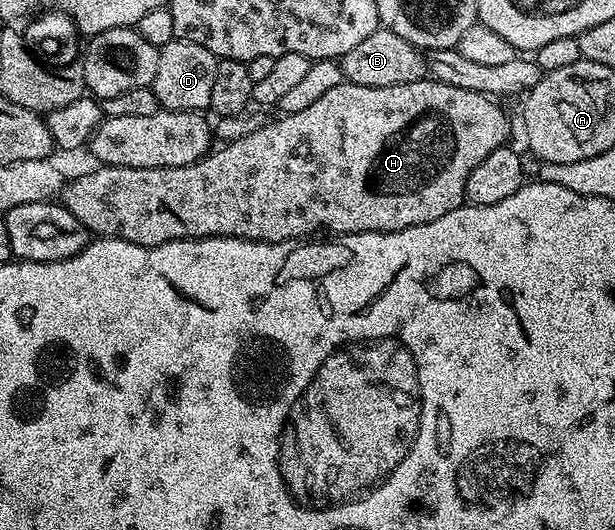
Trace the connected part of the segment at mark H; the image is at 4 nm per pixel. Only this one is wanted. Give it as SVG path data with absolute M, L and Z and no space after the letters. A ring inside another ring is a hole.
M430 77L420 82L397 84L385 88L365 88L344 80L337 88L325 92L309 108L301 112L284 114L276 117L276 122L265 122L253 132L237 140L212 149L203 158L188 166L173 168L125 168L124 166L96 165L96 170L83 174L66 183L61 191L62 205L67 207L77 220L92 235L104 238L124 238L138 246L160 246L178 238L244 238L254 242L294 242L306 239L314 230L328 230L328 235L356 234L357 232L397 232L401 228L413 228L417 224L429 224L429 220L438 220L445 212L464 205L467 193L465 184L469 172L489 156L507 139L507 118L498 101L488 98L481 92L469 92L469 88L453 88L453 84L436 82Z

